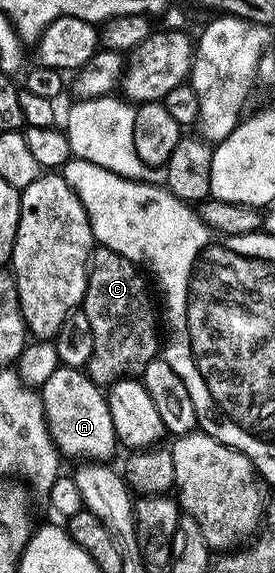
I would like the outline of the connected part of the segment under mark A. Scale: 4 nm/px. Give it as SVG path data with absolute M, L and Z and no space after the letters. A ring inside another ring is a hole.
M58 367L54 370L54 374L50 374L50 378L46 378L39 393L44 402L52 440L65 457L80 456L76 458L85 458L90 462L108 462L113 459L111 456L115 454L116 448L118 449L118 441L114 434L114 422L110 422L110 406L101 385L93 382L88 377L87 371L79 368Z

